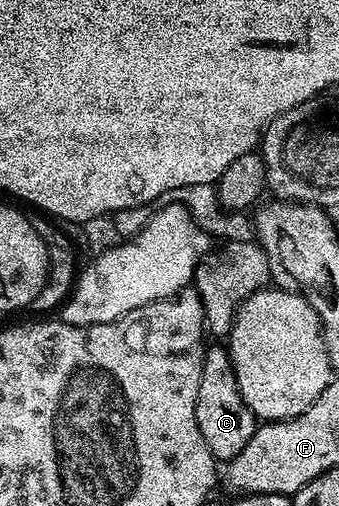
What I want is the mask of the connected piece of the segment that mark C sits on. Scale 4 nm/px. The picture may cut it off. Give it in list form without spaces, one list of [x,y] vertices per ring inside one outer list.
[[[207,347],[202,357],[200,390],[196,398],[196,426],[200,426],[200,434],[204,434],[204,442],[208,442],[208,450],[212,450],[214,459],[218,462],[236,458],[236,454],[240,454],[244,446],[248,446],[254,433],[256,417],[252,410],[248,410],[236,386],[236,374],[230,362],[229,351],[225,347]]]

